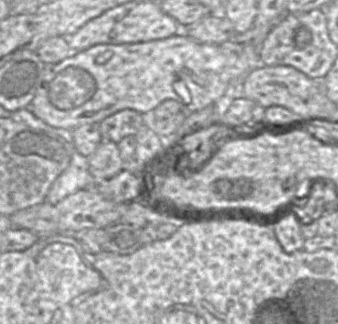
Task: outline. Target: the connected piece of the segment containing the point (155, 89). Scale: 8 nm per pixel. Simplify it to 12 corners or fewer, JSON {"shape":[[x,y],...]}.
{"shape":[[188,35],[45,64],[27,108],[55,128],[187,115],[259,65]]}

